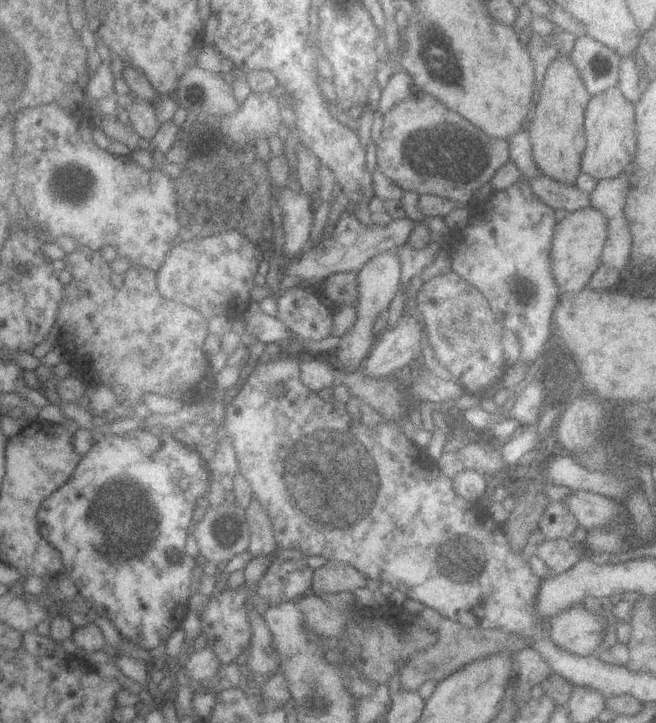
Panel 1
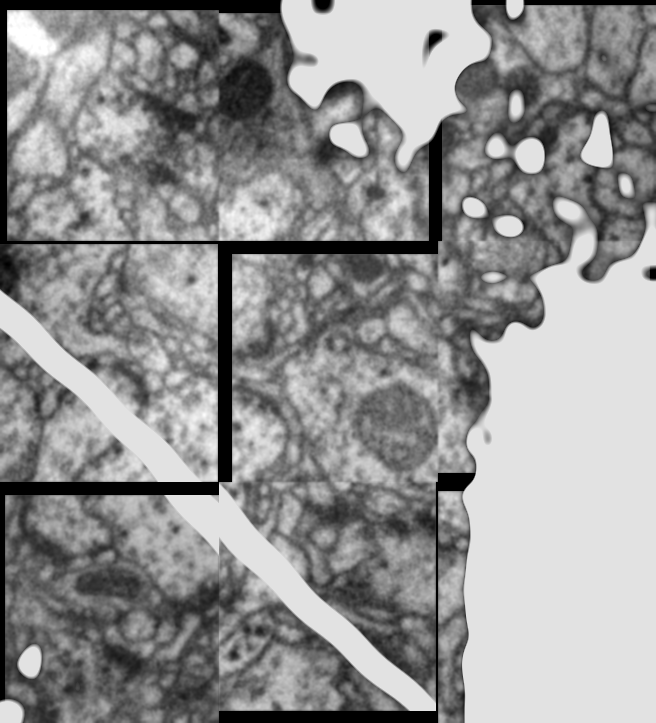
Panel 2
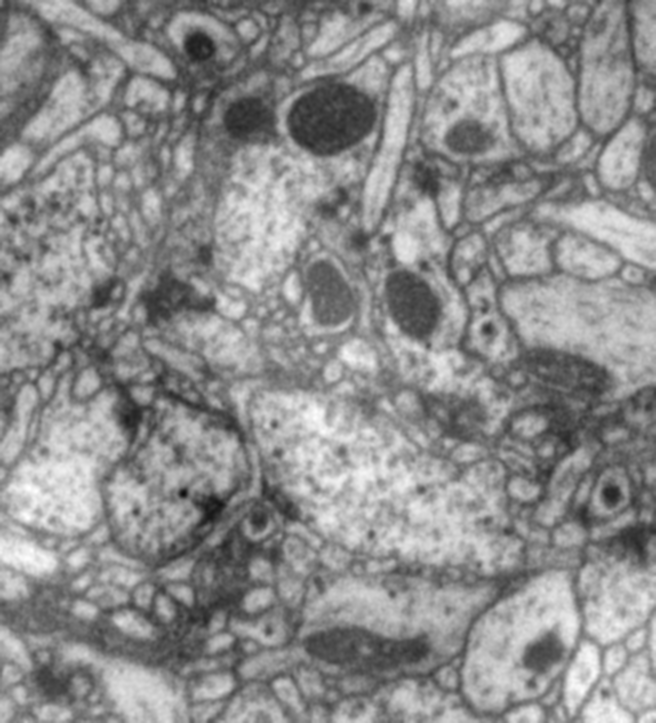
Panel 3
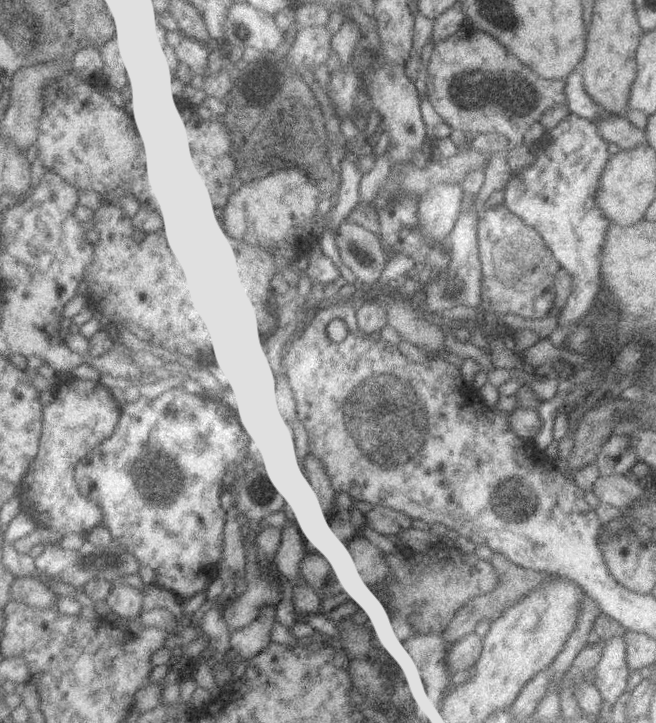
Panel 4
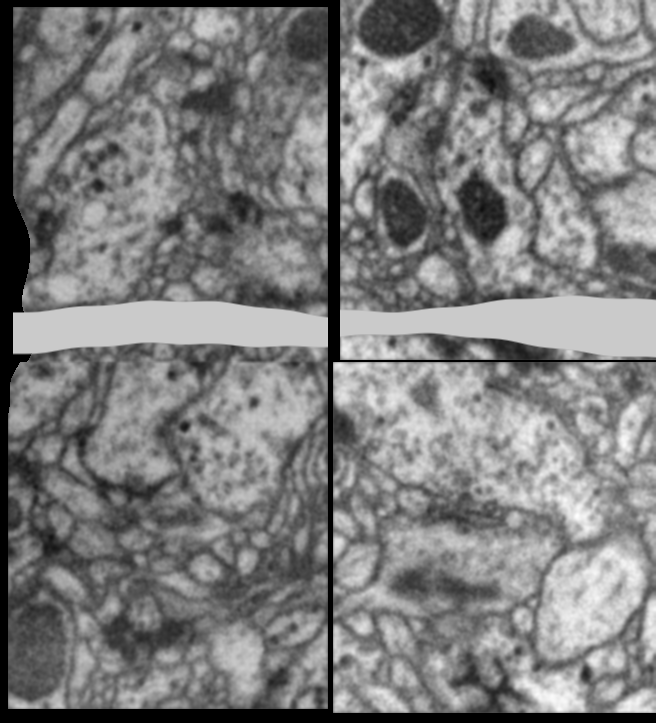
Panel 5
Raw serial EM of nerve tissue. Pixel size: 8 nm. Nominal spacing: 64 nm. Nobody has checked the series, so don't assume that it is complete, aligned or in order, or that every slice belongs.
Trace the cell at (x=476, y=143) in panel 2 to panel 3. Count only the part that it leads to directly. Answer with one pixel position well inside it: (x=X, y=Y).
(x=481, y=203)

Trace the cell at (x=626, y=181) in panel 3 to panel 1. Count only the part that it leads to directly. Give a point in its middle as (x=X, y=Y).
(x=610, y=120)

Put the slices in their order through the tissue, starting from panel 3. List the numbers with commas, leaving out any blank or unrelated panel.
3, 5, 2, 4, 1

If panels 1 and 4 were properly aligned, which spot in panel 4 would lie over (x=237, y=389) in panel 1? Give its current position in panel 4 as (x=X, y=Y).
(x=300, y=329)

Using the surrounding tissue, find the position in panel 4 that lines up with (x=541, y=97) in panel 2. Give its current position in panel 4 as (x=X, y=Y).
(x=535, y=103)

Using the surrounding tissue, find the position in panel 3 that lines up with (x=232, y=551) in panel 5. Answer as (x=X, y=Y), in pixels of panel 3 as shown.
(x=153, y=605)

